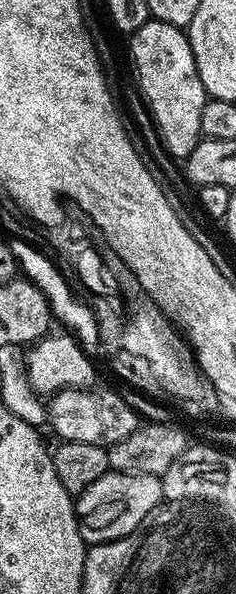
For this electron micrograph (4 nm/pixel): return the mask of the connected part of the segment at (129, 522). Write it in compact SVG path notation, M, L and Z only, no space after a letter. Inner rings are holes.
M107 471L100 481L92 481L88 489L84 489L77 496L74 513L78 516L78 528L80 537L87 545L96 543L113 543L121 541L126 535L134 535L137 527L149 517L158 502L163 502L162 479L156 475L125 475L123 471Z

